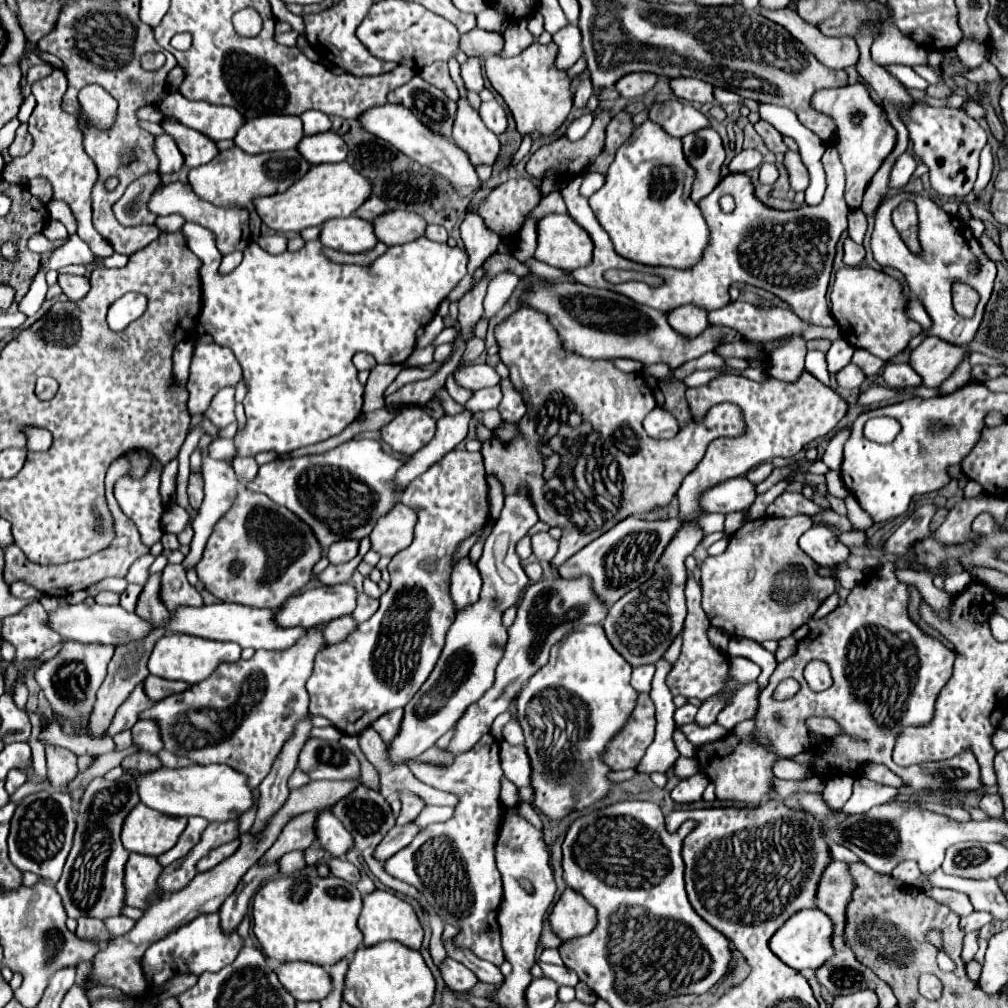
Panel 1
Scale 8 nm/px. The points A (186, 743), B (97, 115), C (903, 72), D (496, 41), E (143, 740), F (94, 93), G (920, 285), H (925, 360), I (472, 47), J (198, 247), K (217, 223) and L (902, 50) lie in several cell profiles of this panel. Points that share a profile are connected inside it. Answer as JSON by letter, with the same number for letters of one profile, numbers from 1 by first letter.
{"A":1,"B":2,"C":3,"D":4,"E":5,"F":2,"G":6,"H":7,"I":4,"J":8,"K":9,"L":10}

